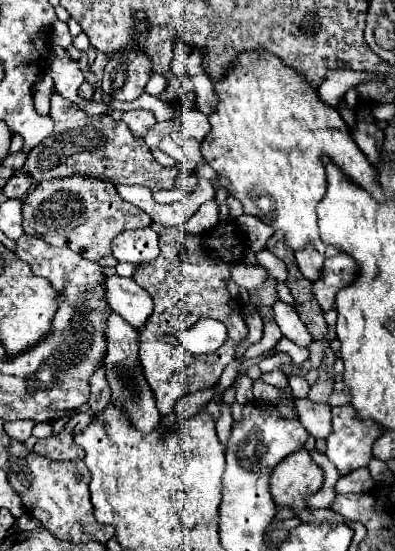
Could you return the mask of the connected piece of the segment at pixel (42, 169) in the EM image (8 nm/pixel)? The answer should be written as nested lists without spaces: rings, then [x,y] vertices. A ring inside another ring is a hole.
[[[59,92],[51,96],[49,116],[55,122],[55,130],[39,146],[35,146],[25,162],[25,170],[31,172],[35,182],[43,178],[59,178],[65,174],[97,174],[101,178],[113,180],[115,184],[139,184],[151,192],[175,188],[179,168],[161,166],[147,144],[135,138],[123,120],[113,120],[111,114],[89,116],[75,104],[65,100]]]

